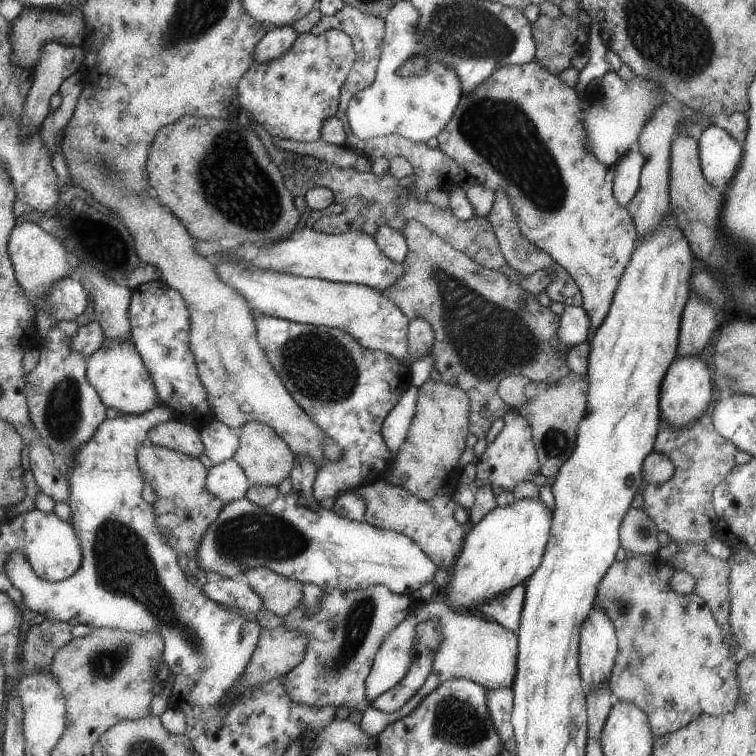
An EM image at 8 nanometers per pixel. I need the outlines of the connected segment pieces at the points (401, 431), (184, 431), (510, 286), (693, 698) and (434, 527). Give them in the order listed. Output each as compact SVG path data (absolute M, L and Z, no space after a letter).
M411 385L401 395L400 402L392 408L391 414L384 419L383 437L388 451L392 454L393 464L398 450L405 440L407 429L410 427L416 405L418 387Z
M173 419L156 424L148 431L147 443L195 457L204 452L200 431Z
M410 220L403 229L403 235L408 247L401 262L405 268L404 275L382 292L409 320L420 318L430 324L434 334L430 354L434 368L440 374L440 381L457 385L469 393L472 400L469 432L477 439L483 438L491 423L511 409L497 395L497 383L501 378L509 375L525 376L529 380L550 385L570 373L565 356L571 346L564 345L558 336L560 315L540 306L529 291L525 292L520 284L513 284L502 272L478 265L464 252L449 246L425 225Z
M656 552L615 561L600 580L593 606L604 610L616 631L615 666L608 678L613 699L632 702L642 709L648 715L654 739L684 727L701 715L728 713L739 700L738 657L733 655L730 641L700 596L681 594L672 589L671 576L674 572L675 569Z
M383 479L368 483L361 483L360 487L353 487L349 492L357 493L367 502L364 521L380 529L397 531L415 541L421 552L442 569L449 572L461 551L463 540L463 526L453 520L455 502L449 496L433 495L423 500L407 492L401 486L389 484Z

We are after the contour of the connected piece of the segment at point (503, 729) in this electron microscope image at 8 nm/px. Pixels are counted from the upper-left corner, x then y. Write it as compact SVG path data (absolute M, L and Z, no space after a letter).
M511 688L488 689L488 709L496 731L503 741L503 748L509 752L513 752L515 744L515 732L511 721L514 698Z

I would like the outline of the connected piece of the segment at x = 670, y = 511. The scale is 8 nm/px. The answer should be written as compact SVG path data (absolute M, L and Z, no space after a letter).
M709 412L700 416L689 428L680 429L679 432L661 422L653 451L668 456L675 465L675 472L664 483L647 483L637 499L637 505L656 521L657 528L666 532L671 541L707 542L716 526L712 492L735 466L733 455L737 451L736 446L716 431Z

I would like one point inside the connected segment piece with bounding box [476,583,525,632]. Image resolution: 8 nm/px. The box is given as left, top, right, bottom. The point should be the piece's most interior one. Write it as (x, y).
(505, 609)

